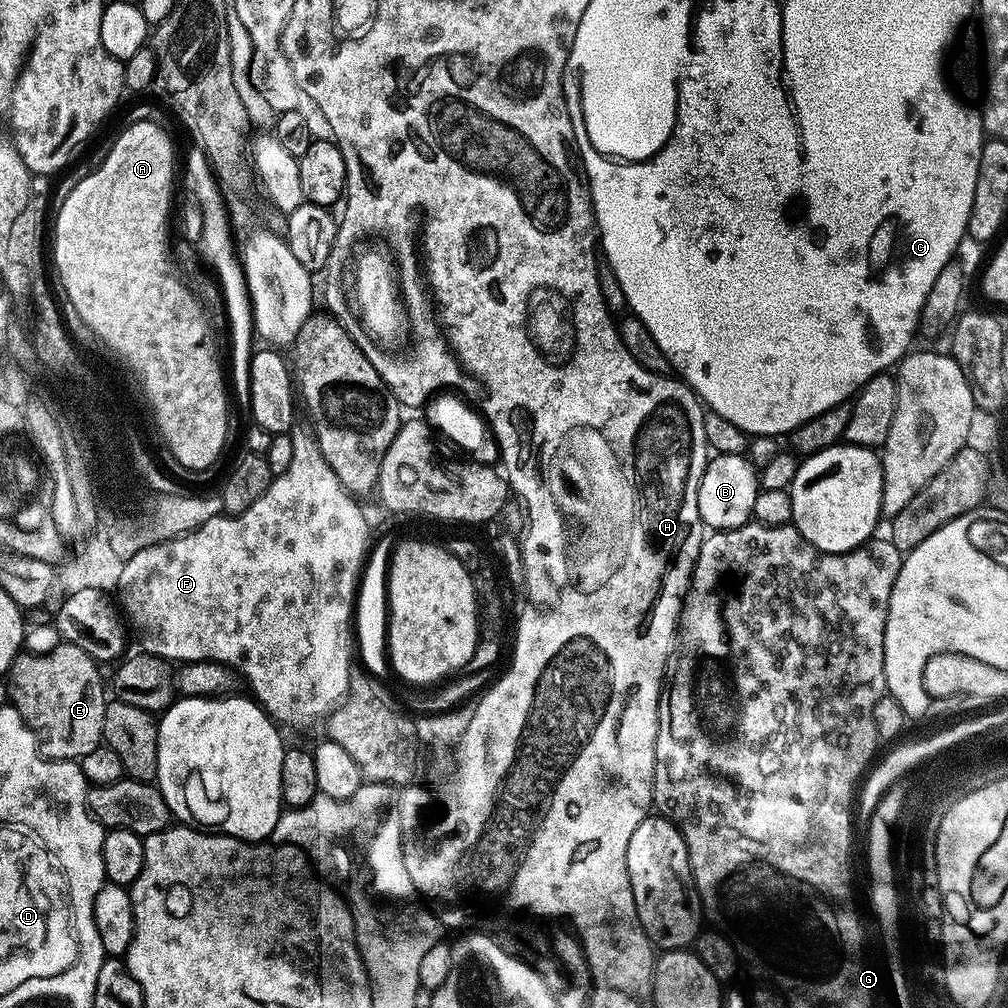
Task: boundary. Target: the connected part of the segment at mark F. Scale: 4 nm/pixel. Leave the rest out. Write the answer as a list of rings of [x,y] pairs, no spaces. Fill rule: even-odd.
[[[309,432],[291,433],[294,442],[294,458],[286,474],[275,477],[272,484],[264,491],[264,496],[239,514],[221,514],[210,518],[200,528],[174,537],[172,540],[152,544],[140,549],[133,557],[123,561],[119,572],[120,600],[140,635],[140,644],[149,656],[159,656],[165,662],[195,662],[206,660],[213,664],[222,664],[233,673],[241,672],[253,688],[254,699],[277,725],[288,728],[312,728],[316,723],[327,721],[328,717],[347,700],[348,683],[354,671],[354,609],[356,607],[357,587],[361,581],[366,557],[370,552],[368,544],[368,520],[359,508],[351,492],[347,492],[338,482],[338,474],[330,470],[326,458],[322,458],[322,450],[315,437]]]

